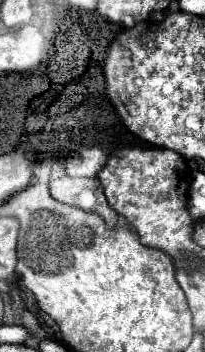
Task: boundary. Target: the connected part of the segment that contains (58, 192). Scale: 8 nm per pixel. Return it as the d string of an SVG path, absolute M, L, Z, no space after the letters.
M97 177L53 179L49 185L49 193L53 199L57 199L61 203L73 205L73 207L83 209L83 211L97 213L99 217L103 217L103 221L109 229L113 229L117 223L117 215L107 205L107 199L103 195L103 189L101 189L101 183Z

